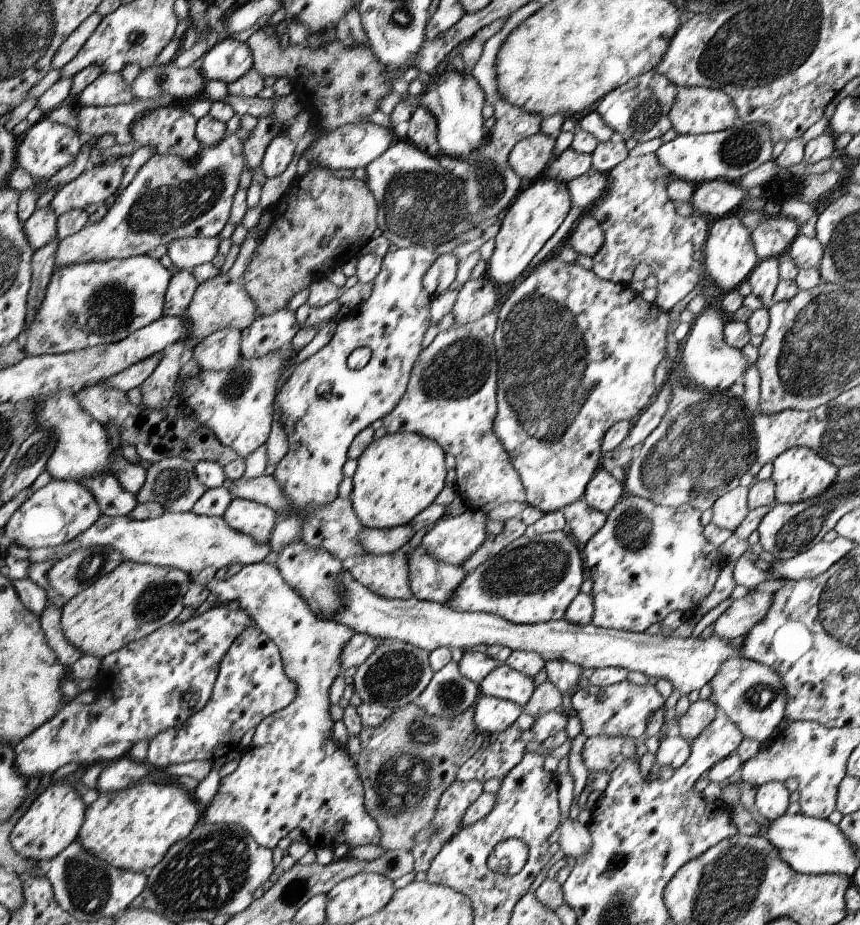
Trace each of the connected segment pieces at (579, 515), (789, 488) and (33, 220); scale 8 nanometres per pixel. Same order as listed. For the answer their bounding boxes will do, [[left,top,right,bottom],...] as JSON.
[[563,498,607,545],[771,446,839,504],[23,206,57,252]]

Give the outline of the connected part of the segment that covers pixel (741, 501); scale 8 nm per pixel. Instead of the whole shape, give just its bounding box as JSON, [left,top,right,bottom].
[711,485,750,532]

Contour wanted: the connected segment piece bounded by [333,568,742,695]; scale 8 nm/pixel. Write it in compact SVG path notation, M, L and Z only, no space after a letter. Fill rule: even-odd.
M345 568L339 582L347 589L347 604L333 616L333 620L348 625L355 633L374 638L396 639L410 643L431 653L438 647L470 650L476 644L501 645L513 651L538 651L545 661L564 659L587 671L604 667L620 667L627 671L638 670L649 678L668 679L682 695L700 690L717 673L726 659L742 657L739 647L733 648L725 639L712 635L704 640L696 638L667 637L605 629L589 625L569 623L562 618L533 625L517 625L492 613L458 612L434 601L411 599L387 599L379 597L360 584Z

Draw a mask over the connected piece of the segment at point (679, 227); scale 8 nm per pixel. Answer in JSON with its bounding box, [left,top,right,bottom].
[588,153,708,311]

